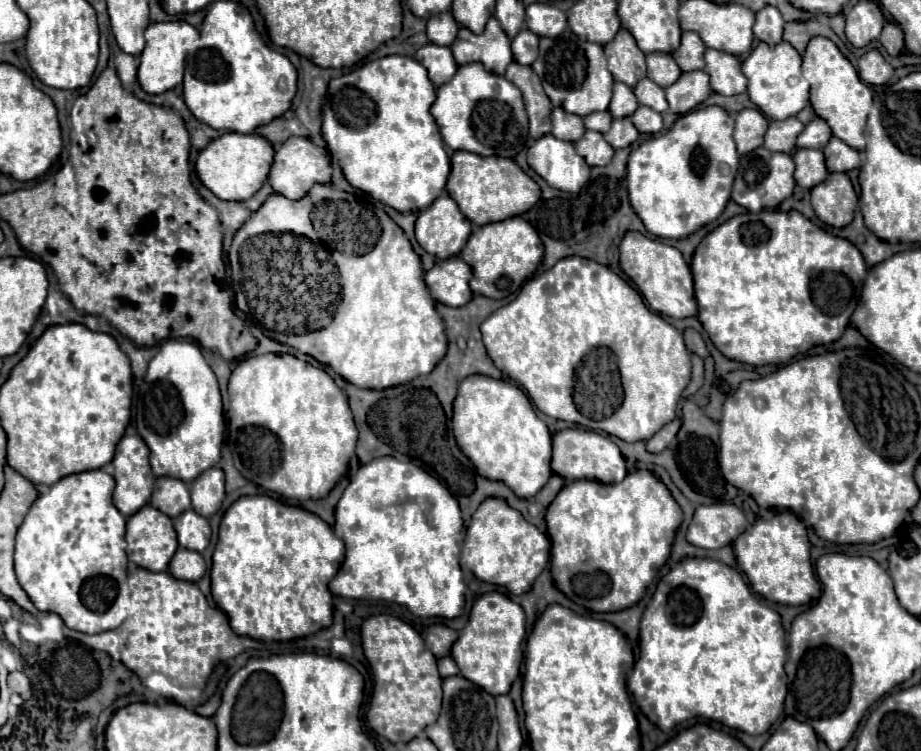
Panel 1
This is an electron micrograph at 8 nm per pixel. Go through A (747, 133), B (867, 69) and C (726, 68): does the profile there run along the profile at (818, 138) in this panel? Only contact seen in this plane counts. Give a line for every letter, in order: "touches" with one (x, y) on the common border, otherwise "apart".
A: apart
B: apart
C: apart

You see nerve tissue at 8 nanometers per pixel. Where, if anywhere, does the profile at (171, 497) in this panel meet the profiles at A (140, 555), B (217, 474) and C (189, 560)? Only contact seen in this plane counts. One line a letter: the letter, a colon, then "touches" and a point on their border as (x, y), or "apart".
A: touches (160, 511)
B: touches (189, 497)
C: apart

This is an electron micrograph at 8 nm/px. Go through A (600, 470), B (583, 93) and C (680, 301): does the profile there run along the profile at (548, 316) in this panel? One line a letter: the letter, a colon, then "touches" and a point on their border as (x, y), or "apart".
A: touches (594, 430)
B: apart
C: touches (647, 304)

